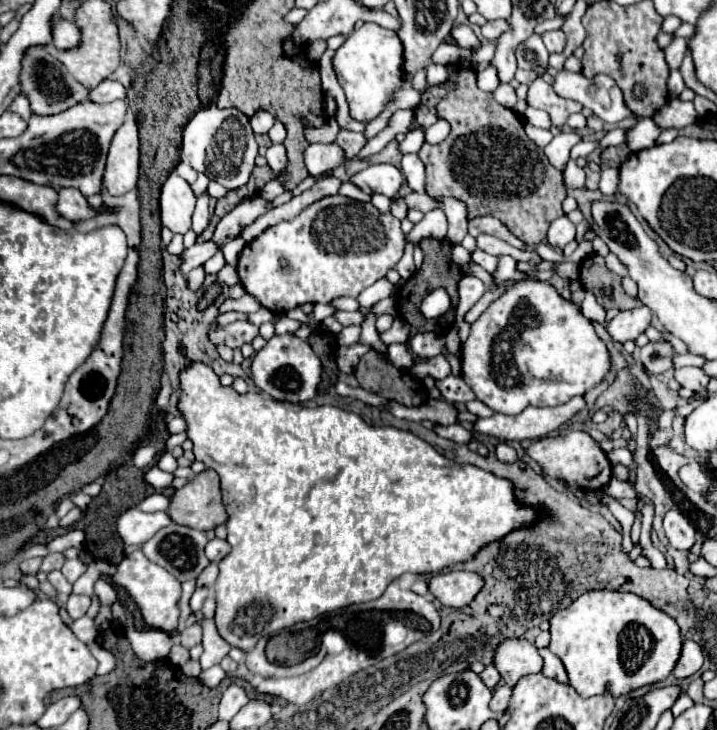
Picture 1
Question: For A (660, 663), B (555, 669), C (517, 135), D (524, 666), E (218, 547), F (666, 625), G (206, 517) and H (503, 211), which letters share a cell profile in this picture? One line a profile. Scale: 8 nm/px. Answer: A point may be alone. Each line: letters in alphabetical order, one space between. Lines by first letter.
A F
B
C H
D
E
G

